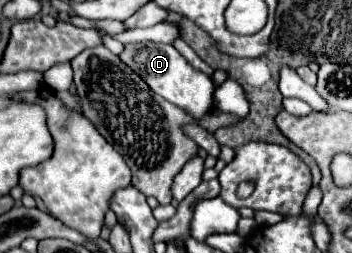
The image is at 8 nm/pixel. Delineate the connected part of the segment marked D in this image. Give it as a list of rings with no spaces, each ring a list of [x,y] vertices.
[[[137,42],[125,44],[123,52],[119,54],[121,62],[125,62],[133,72],[137,72],[153,92],[161,94],[169,102],[177,104],[179,108],[187,110],[191,116],[201,118],[211,110],[213,104],[213,82],[207,74],[195,70],[171,44],[157,44],[157,42]]]

